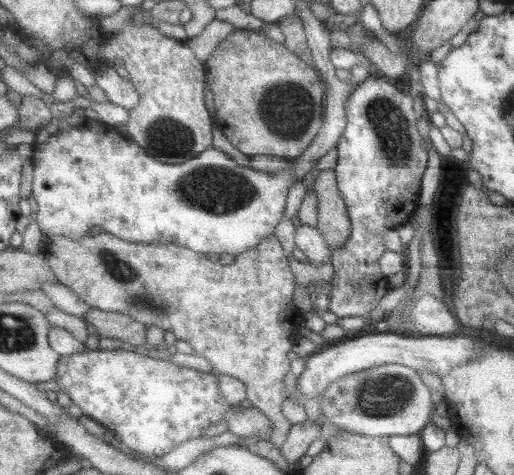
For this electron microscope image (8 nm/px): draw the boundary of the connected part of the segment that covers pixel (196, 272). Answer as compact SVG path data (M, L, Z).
M109 232L88 234L80 241L65 236L49 237L44 251L60 281L77 293L83 303L104 312L127 314L147 327L154 325L171 331L177 340L186 341L196 355L204 357L214 373L239 381L247 401L269 420L267 439L278 449L283 445L291 423L281 413L283 401L290 396L282 379L290 369L287 351L299 339L294 328L301 324L302 313L291 303L291 295L295 291L294 275L273 233L257 246L237 254L233 263L225 265L207 261L205 254L184 246L133 244Z

